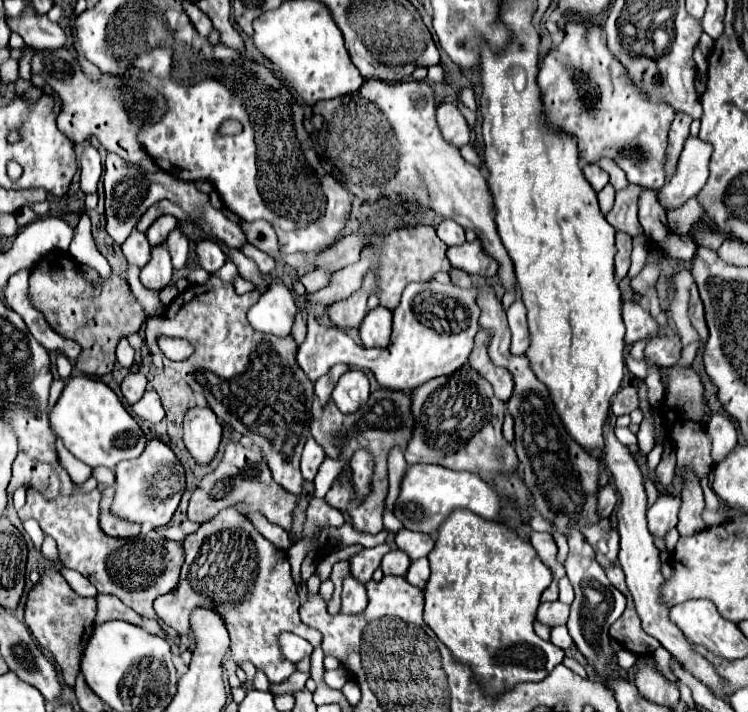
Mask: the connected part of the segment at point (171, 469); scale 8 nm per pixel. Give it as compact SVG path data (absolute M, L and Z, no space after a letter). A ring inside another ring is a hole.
M158 437L148 441L144 453L138 459L116 465L116 495L110 511L132 523L150 523L152 527L164 527L172 519L182 493L186 489L184 467L174 451Z

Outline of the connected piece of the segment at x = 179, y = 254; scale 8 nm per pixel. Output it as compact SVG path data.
M176 227L168 239L166 239L166 247L170 251L170 257L172 257L172 265L174 269L182 269L188 261L188 251L190 251L190 243L188 243L188 237Z

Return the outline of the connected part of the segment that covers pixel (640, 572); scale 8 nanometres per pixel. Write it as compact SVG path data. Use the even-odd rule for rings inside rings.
M606 423L606 447L602 451L600 461L604 463L604 467L614 475L614 487L620 493L620 507L618 507L618 531L620 531L620 565L626 573L626 585L634 597L634 605L638 611L638 617L642 621L642 627L648 635L652 635L654 639L660 641L660 645L664 649L670 651L670 655L682 665L682 669L686 669L690 675L694 675L698 681L702 681L712 693L720 695L726 687L724 679L720 679L718 671L714 669L714 665L704 659L700 653L694 651L694 645L688 643L688 639L684 637L684 633L670 621L670 607L664 607L664 603L660 601L660 587L664 585L664 577L660 573L660 551L654 545L654 537L650 535L648 527L646 527L646 491L644 491L644 477L642 471L638 467L638 463L634 461L634 457L630 455L628 447L622 445L616 437L614 431L610 427L610 423Z

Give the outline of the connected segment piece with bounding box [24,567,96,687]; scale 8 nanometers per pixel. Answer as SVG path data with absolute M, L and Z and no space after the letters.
M54 567L44 569L40 581L30 589L26 607L24 607L24 621L40 647L48 651L56 665L60 667L64 685L74 687L76 675L80 673L80 657L82 649L88 643L92 631L94 631L94 615L96 615L96 599L84 599L62 577L62 573Z

